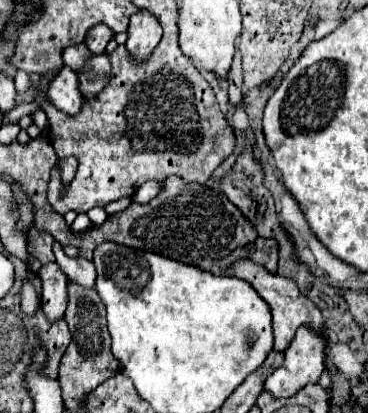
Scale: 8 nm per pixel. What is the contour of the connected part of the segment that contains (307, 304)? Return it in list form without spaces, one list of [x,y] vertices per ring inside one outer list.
[[[242,259],[242,261],[236,261],[232,265],[232,271],[236,277],[248,281],[254,291],[270,305],[270,313],[272,313],[272,329],[274,329],[274,351],[284,351],[290,341],[294,339],[294,333],[298,331],[298,327],[306,325],[308,329],[312,329],[314,333],[322,335],[326,339],[326,345],[330,347],[332,345],[332,339],[326,331],[326,325],[324,325],[324,319],[322,319],[322,313],[320,309],[304,295],[300,295],[298,287],[296,287],[296,281],[292,279],[286,279],[286,277],[280,277],[280,275],[274,275],[274,273],[268,273],[262,265],[256,265],[248,259]]]

